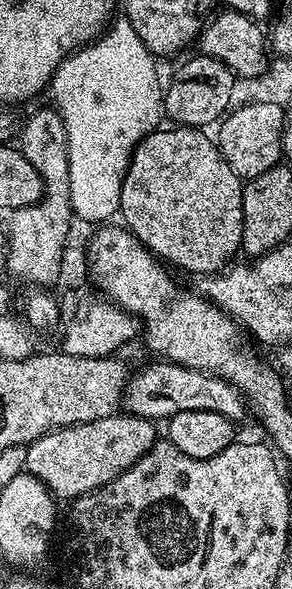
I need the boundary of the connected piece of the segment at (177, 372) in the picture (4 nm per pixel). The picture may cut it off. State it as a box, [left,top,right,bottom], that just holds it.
[122,362,245,421]

